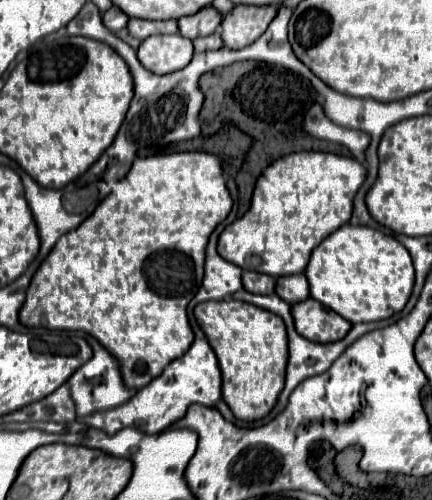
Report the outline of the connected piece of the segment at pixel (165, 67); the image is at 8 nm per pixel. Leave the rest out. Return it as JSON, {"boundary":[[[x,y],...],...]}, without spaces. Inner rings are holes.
{"boundary":[[[179,34],[149,36],[137,50],[141,64],[155,74],[169,74],[185,68],[193,54],[193,42],[181,38]]]}

